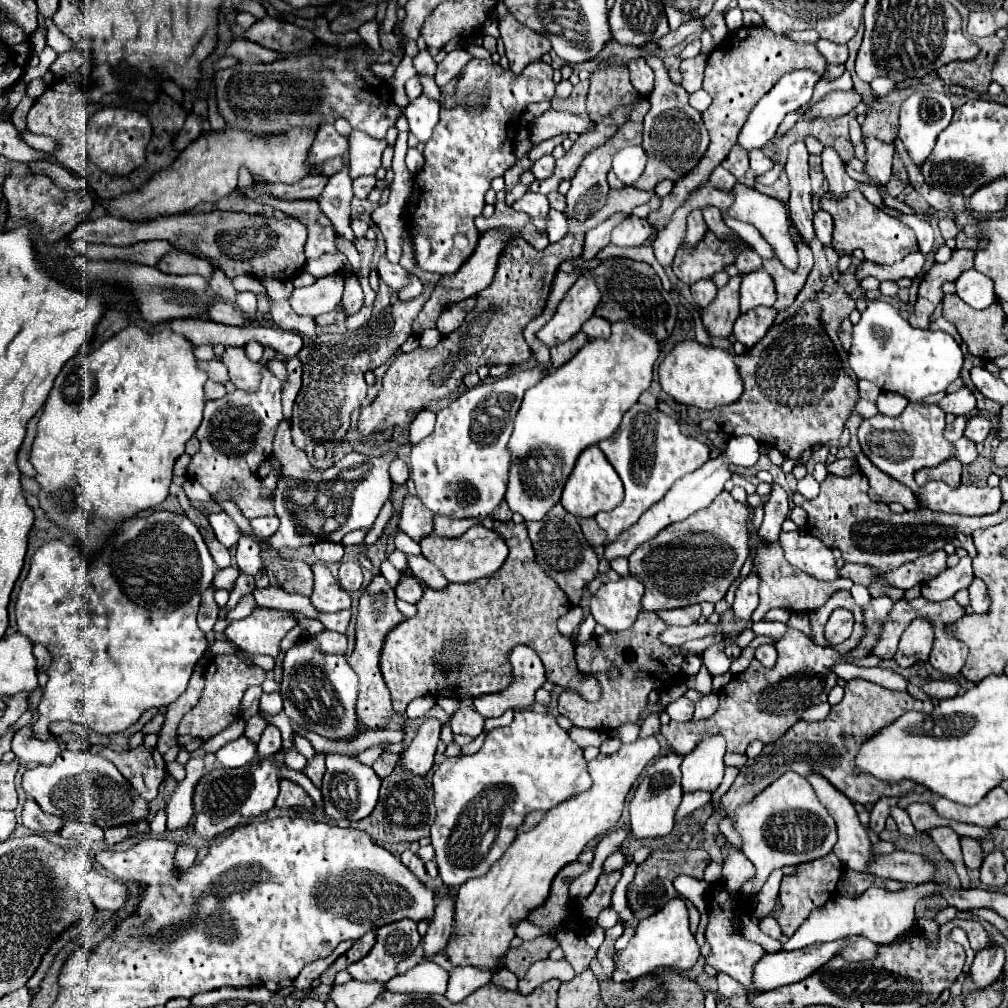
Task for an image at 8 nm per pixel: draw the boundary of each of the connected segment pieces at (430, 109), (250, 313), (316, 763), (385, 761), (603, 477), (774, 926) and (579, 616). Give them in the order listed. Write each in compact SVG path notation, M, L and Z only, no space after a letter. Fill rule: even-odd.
M425 95L411 101L405 109L405 117L409 121L411 133L421 141L427 143L435 125L439 123L439 103L433 99L427 99Z
M239 293L237 295L237 309L241 311L241 313L245 313L249 319L253 319L255 317L255 313L257 313L257 299L255 299L255 295L253 293Z
M317 753L311 761L307 761L307 767L305 767L305 771L303 771L303 773L313 781L315 787L321 785L321 779L323 779L323 773L325 773L325 771L323 771L323 759L325 759L323 753Z
M381 753L379 755L379 759L373 763L373 769L375 769L375 773L383 779L383 777L387 777L389 773L391 773L391 769L395 767L395 763L397 763L397 755L391 755L391 753Z
M597 445L587 447L579 455L575 469L565 483L561 495L563 507L575 517L595 517L599 511L611 511L621 501L623 501L623 483L619 481L619 475L615 473L615 469L611 469L609 461L603 457L603 451Z
M765 917L765 919L761 919L759 927L761 927L761 931L763 931L765 935L769 935L771 939L781 939L781 929L779 929L779 923L775 921L775 917Z
M571 607L569 613L565 613L565 615L559 619L557 627L559 627L559 631L561 631L565 637L571 637L573 631L581 625L581 621L583 621L583 611L581 611L581 607Z

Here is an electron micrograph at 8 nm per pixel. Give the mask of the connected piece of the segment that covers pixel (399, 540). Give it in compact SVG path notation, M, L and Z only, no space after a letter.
M397 531L397 533L393 535L393 543L395 543L395 547L397 547L399 551L403 551L403 553L413 553L413 555L421 553L421 547L419 547L411 537L407 537L407 533L403 533L403 531Z

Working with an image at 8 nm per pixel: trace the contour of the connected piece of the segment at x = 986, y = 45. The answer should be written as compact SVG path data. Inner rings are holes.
M997 35L985 37L979 47L981 53L975 57L975 61L953 61L945 67L939 67L937 75L947 83L961 85L975 93L987 93L987 87L991 83L991 67L1001 49L1001 39Z

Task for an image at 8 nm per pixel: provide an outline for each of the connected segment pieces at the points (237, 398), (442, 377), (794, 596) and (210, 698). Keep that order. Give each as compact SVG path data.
M269 369L263 371L261 379L261 391L257 393L243 393L241 389L227 393L223 399L207 401L203 423L197 429L197 439L201 441L201 449L193 455L187 475L201 483L211 495L221 491L227 485L239 483L239 487L245 487L245 493L235 495L235 503L245 509L247 519L255 519L261 515L275 515L271 497L259 499L261 495L261 479L257 475L259 465L269 459L271 455L271 443L275 437L277 421L281 421L281 385L271 375Z
M623 187L623 189L611 189L607 203L601 211L597 211L587 221L575 221L567 219L569 231L559 243L547 245L543 251L535 249L521 237L515 237L505 247L495 279L491 287L481 291L477 295L477 303L473 311L467 313L463 325L455 329L449 335L443 335L437 347L433 349L415 349L411 353L397 351L395 357L389 361L389 369L383 375L381 391L373 399L371 405L361 409L357 429L363 437L371 437L377 431L385 429L401 429L405 431L417 415L427 409L431 403L439 403L447 399L451 393L455 393L463 385L463 377L467 373L475 373L481 365L493 367L493 365L525 365L531 357L531 349L527 341L523 339L523 327L537 317L547 303L551 283L555 279L555 273L559 271L559 265L563 261L575 259L581 255L583 249L583 237L591 227L597 227L605 219L609 219L615 213L631 215L633 207L647 203L655 193L653 191L639 191L635 187Z
M753 519L747 521L747 531L749 531L749 549L751 549L751 559L753 559L753 571L759 577L760 601L757 611L754 611L752 615L753 622L762 620L769 609L773 609L773 607L787 609L791 613L813 613L815 609L819 609L827 603L831 593L835 593L839 589L851 589L853 587L851 579L837 579L837 581L825 583L825 581L817 581L815 577L807 575L801 569L795 569L785 559L783 547L779 541L769 543L757 533L757 529L753 529Z
M217 655L213 657L203 673L205 679L205 689L199 699L199 703L183 715L177 735L199 735L199 737L213 737L221 731L225 731L241 713L241 699L243 693L251 685L261 685L265 681L265 671L259 669L257 665L247 667L239 657L235 655Z

